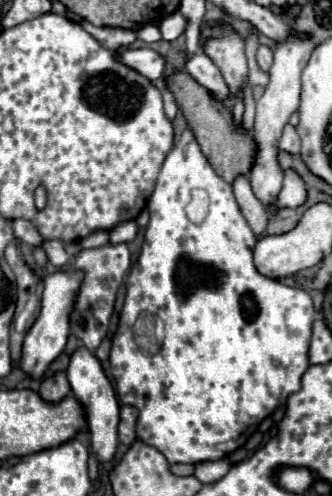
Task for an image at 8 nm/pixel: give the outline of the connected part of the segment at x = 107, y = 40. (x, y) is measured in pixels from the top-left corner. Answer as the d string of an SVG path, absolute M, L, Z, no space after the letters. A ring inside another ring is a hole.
M80 21L80 25L106 49L118 51L122 47L128 47L136 39L136 31L132 29L116 29L116 27L96 27L88 21Z

